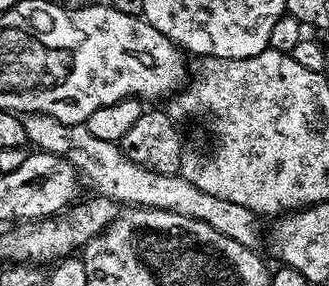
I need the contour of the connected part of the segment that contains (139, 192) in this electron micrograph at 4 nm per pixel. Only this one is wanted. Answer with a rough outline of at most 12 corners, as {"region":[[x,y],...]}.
{"region":[[39,112],[35,149],[68,157],[97,195],[204,221],[249,248],[259,215],[183,175],[132,162],[113,140]]}

